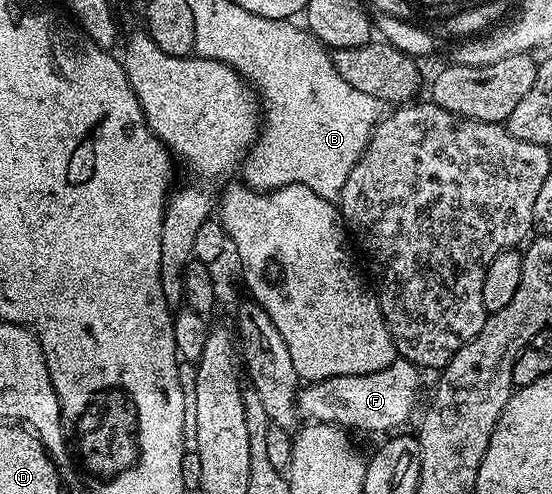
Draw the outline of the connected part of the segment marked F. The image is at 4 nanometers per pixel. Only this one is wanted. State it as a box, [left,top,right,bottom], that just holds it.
[296,359,422,435]

